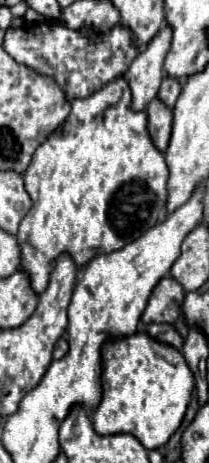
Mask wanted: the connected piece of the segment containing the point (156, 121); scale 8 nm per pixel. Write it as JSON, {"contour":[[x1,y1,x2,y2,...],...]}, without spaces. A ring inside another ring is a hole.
{"contour":[[157,98,147,106,147,130,149,130,149,136,155,144,155,148,159,152,165,152,167,150,167,144,169,144,169,136,171,136,171,120,173,120,173,114,169,108,165,108,165,104,161,104]]}

